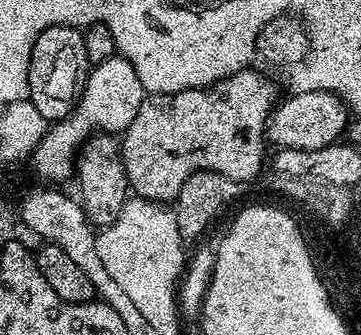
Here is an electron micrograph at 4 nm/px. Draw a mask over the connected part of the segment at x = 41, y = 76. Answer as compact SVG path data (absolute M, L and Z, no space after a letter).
M47 26L46 29L34 40L34 48L28 65L28 96L29 102L42 112L42 116L49 124L61 122L72 113L80 96L85 78L88 77L90 63L86 56L86 44L84 35L75 26Z

